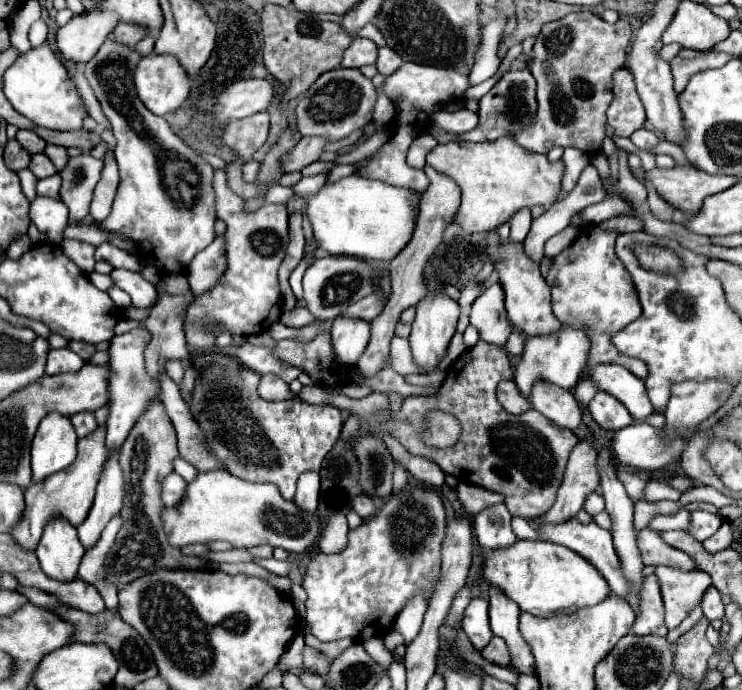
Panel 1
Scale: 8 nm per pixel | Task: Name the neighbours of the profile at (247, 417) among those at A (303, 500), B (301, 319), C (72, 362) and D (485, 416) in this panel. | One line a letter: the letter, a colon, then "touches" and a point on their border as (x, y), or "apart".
A: touches (298, 478)
B: apart
C: apart
D: touches (318, 403)

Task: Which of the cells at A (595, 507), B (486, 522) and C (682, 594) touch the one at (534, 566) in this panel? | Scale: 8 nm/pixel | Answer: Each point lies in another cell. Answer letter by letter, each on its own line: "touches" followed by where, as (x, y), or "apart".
A: apart
B: touches (503, 547)
C: apart

